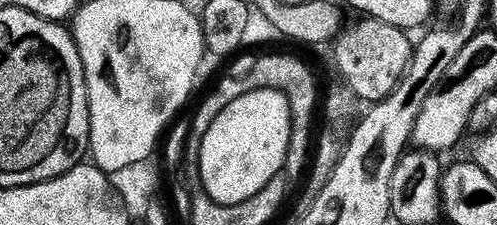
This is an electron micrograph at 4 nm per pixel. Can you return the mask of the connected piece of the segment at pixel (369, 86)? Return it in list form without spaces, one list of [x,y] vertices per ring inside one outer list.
[[[362,17],[359,20],[356,25],[345,26],[335,36],[332,43],[332,48],[334,47],[332,55],[339,73],[344,77],[345,86],[353,92],[355,98],[361,102],[364,100],[364,103],[378,102],[392,91],[399,77],[406,71],[413,51],[413,42],[408,39],[409,34],[401,27],[388,25],[387,22],[369,17]]]

